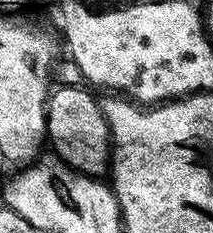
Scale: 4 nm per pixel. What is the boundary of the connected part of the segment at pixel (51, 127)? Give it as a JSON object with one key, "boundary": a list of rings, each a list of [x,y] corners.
{"boundary":[[[62,86],[49,95],[46,104],[46,133],[53,153],[62,161],[78,171],[79,174],[102,176],[110,165],[112,147],[110,129],[106,117],[102,114],[99,99],[89,94],[89,89],[81,90],[78,86]]]}

